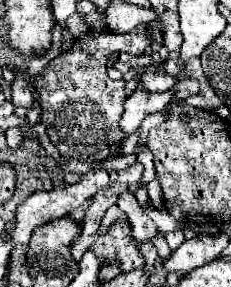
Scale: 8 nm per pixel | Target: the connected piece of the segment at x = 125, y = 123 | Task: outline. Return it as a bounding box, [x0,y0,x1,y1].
[120,84,174,136]

